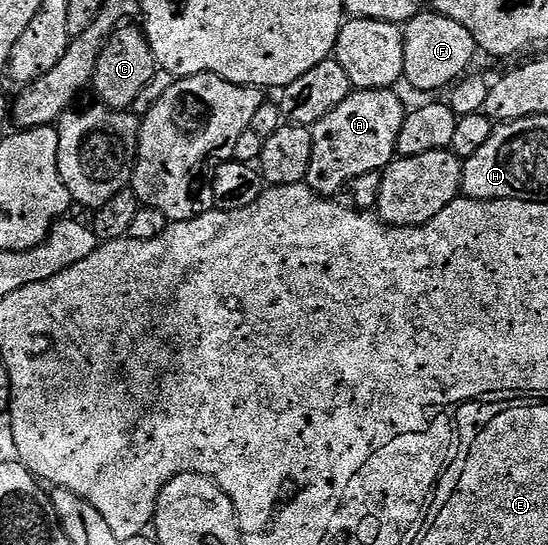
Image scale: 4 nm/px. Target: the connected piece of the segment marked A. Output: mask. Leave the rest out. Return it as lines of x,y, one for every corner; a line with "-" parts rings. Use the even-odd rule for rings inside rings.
355,89
325,119
310,126
313,135
313,159
309,163
306,184
320,196
336,196
361,175
387,168
397,154
397,135
409,112
401,98
390,89

